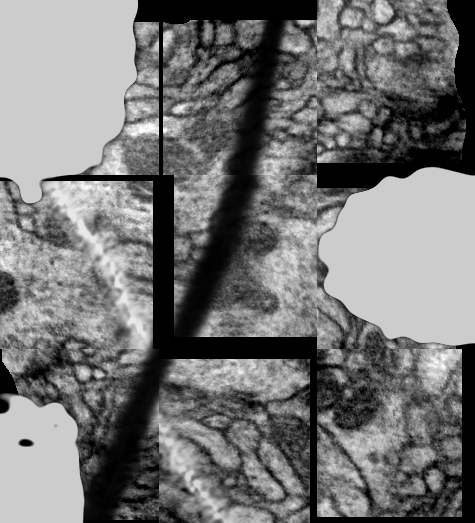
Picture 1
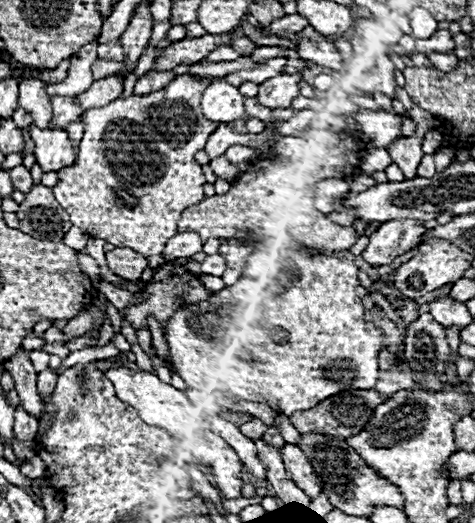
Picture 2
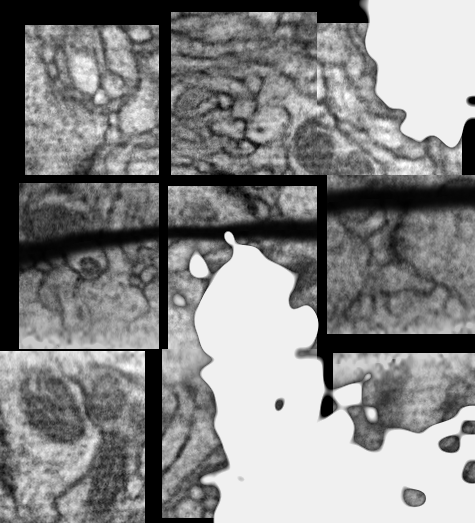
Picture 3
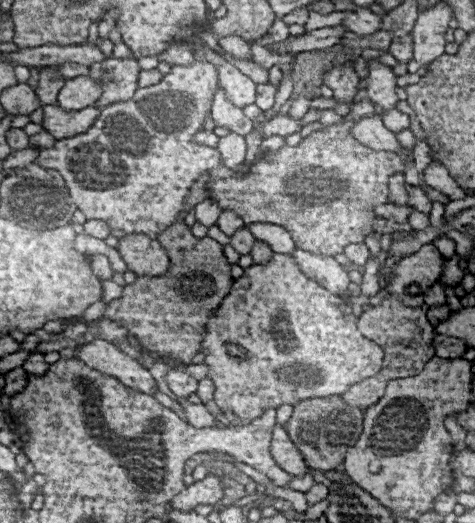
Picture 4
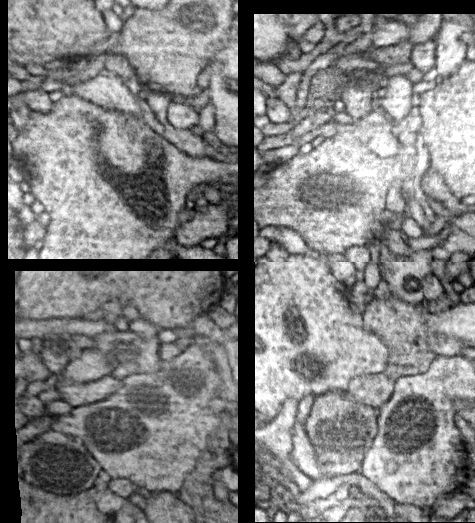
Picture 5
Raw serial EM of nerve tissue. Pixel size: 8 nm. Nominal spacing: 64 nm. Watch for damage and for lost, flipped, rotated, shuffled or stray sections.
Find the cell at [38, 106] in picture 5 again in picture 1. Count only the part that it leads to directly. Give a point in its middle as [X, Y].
[93, 400]

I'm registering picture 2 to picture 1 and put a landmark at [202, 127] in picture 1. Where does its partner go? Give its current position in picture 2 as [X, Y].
[164, 111]

